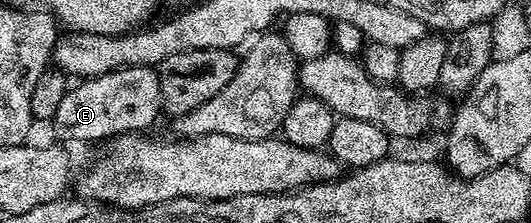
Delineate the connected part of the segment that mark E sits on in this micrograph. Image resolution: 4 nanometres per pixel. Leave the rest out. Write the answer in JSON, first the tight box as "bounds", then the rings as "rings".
{"bounds":[52,68,161,142],"rings":[[[120,68],[102,76],[90,76],[68,89],[55,110],[52,127],[57,127],[61,136],[69,140],[97,140],[103,142],[108,138],[124,134],[137,134],[142,130],[149,130],[153,119],[159,116],[161,95],[159,94],[159,78],[153,68]]]}

